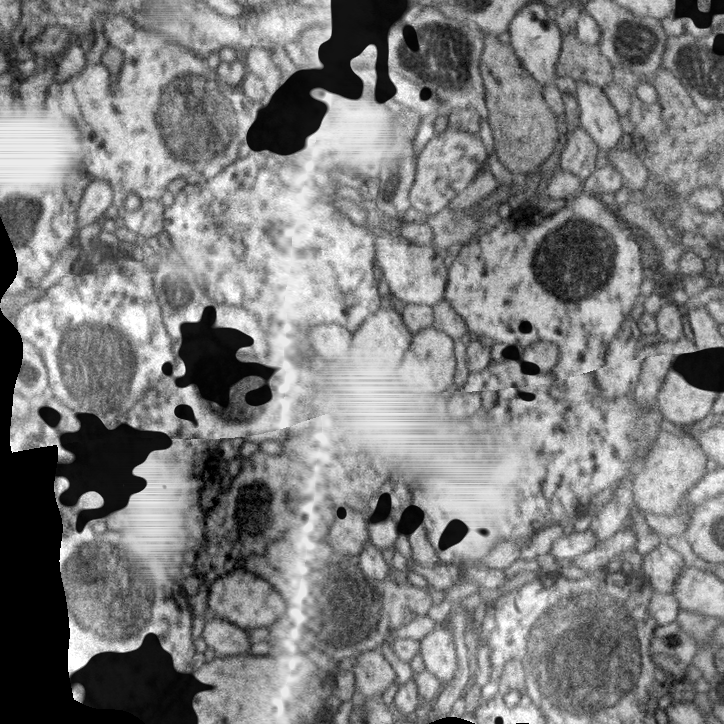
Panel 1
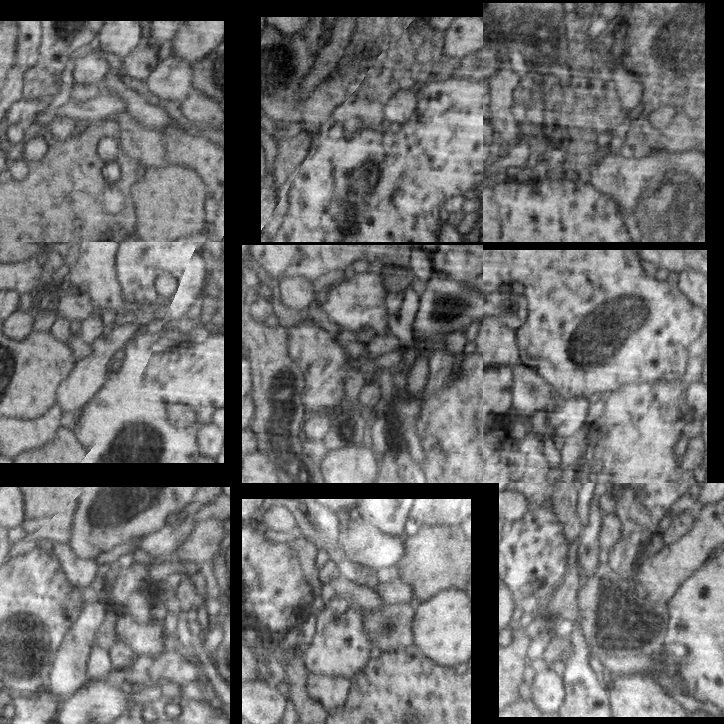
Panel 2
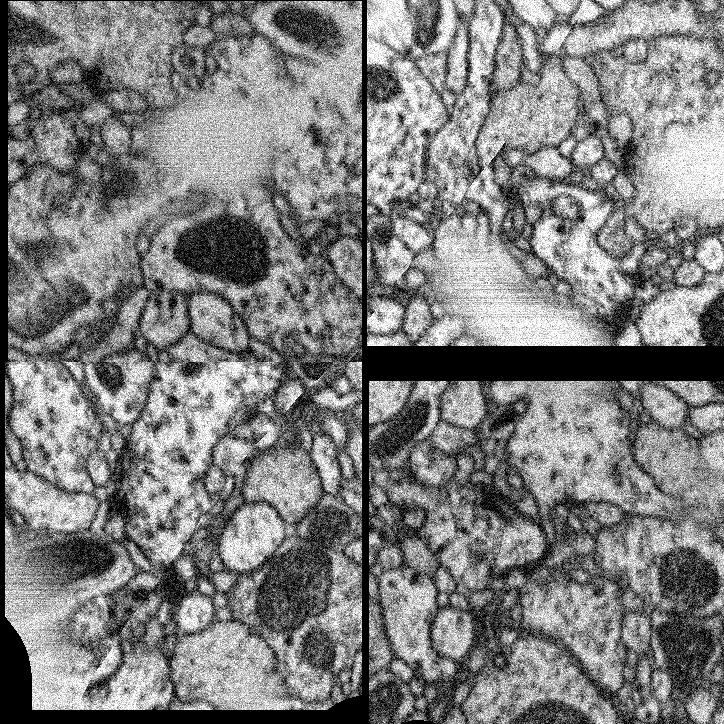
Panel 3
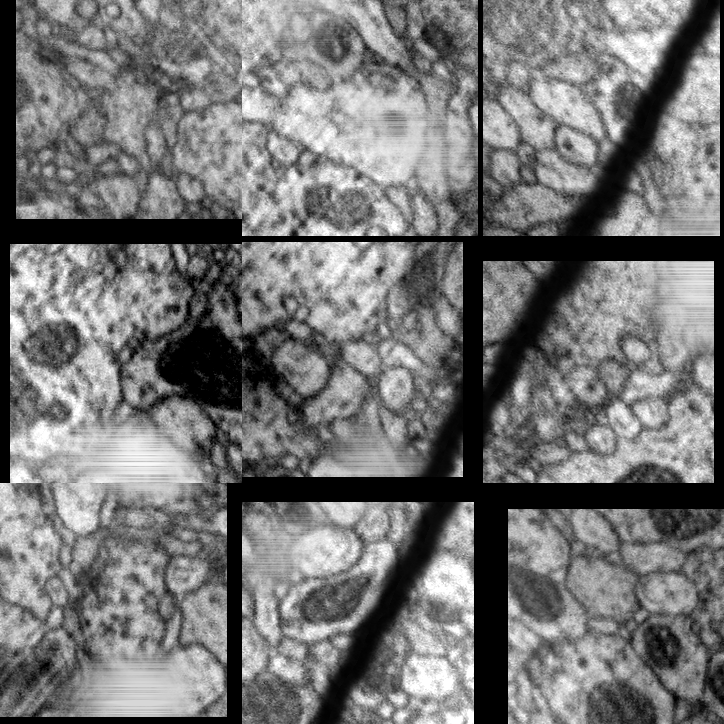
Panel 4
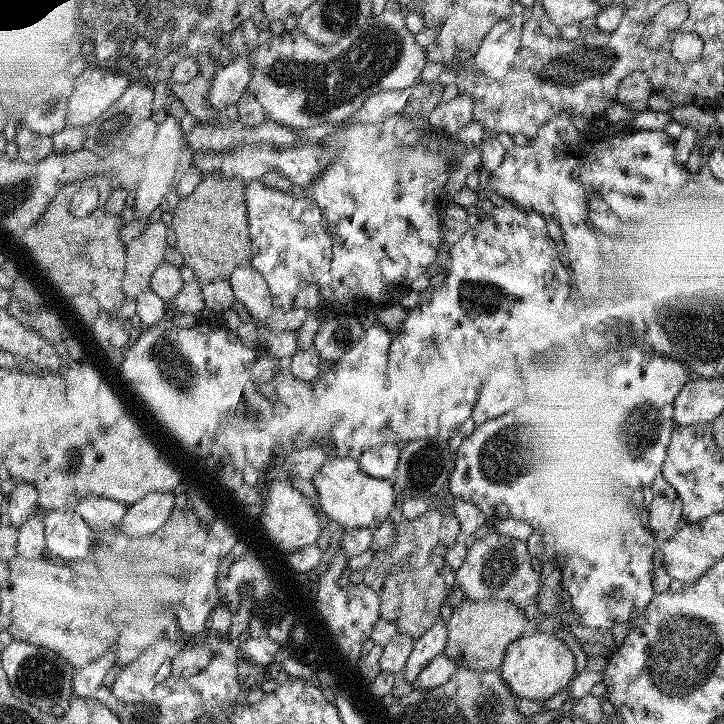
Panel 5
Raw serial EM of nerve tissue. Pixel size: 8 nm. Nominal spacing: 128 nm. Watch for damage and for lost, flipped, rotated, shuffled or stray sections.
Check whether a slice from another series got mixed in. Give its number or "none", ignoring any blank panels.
none

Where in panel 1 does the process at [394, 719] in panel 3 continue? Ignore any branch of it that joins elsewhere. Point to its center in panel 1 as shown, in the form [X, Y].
[373, 676]

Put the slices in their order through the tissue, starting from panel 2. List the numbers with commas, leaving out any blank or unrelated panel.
2, 4, 3, 5, 1

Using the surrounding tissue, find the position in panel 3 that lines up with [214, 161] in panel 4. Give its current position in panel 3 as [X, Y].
[209, 91]

